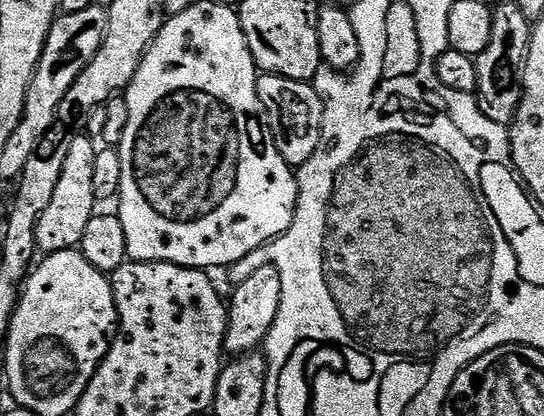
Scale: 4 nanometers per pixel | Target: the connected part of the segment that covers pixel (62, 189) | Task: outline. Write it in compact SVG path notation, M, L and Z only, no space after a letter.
M83 132L75 136L71 149L67 151L63 172L59 175L59 185L55 188L51 205L45 209L43 216L39 216L37 248L42 255L76 250L80 247L83 232L87 224L91 224L93 215L99 206L94 183L95 156L98 149L98 143Z

